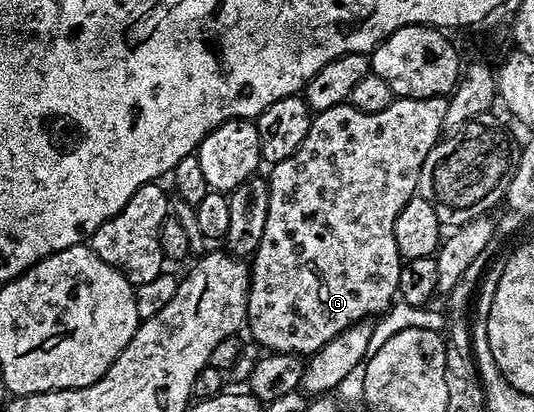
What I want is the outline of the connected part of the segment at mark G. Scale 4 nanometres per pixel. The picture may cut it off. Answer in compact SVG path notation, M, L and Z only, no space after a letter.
M401 97L392 101L389 107L385 107L385 111L376 113L362 113L349 103L326 109L312 116L309 135L305 135L305 143L301 143L301 147L297 147L297 151L293 155L289 155L289 159L278 161L275 165L270 166L271 177L266 178L268 215L265 218L264 235L262 235L260 245L253 254L253 260L249 265L251 290L247 292L247 319L245 322L246 328L248 330L251 328L252 339L257 344L264 345L262 347L264 350L272 353L310 355L316 353L321 347L325 347L325 343L329 343L349 327L366 322L368 319L378 318L391 308L393 298L399 291L399 276L403 266L395 238L397 215L401 215L401 207L405 207L405 203L409 203L409 199L416 196L421 175L421 163L425 163L425 155L429 155L429 151L441 140L441 134L444 132L443 121L447 103L447 97L426 97L425 99Z

